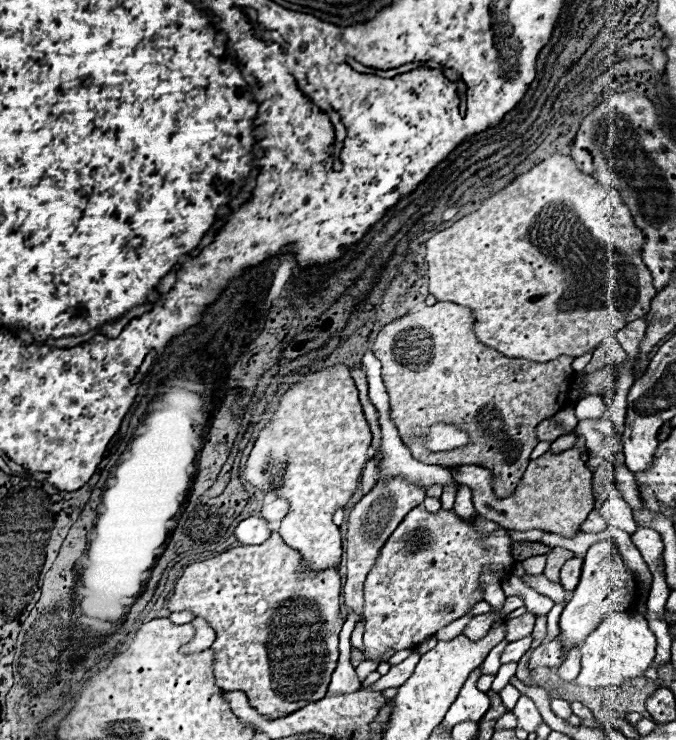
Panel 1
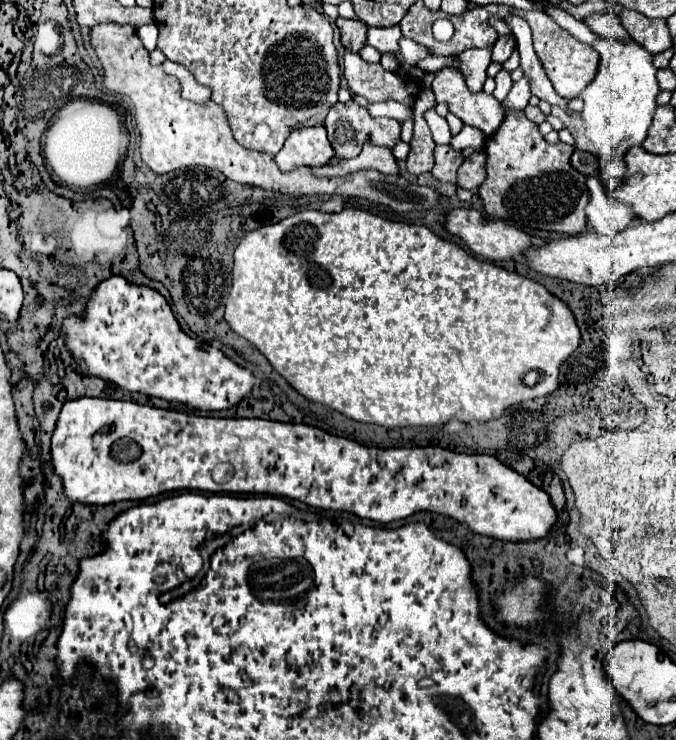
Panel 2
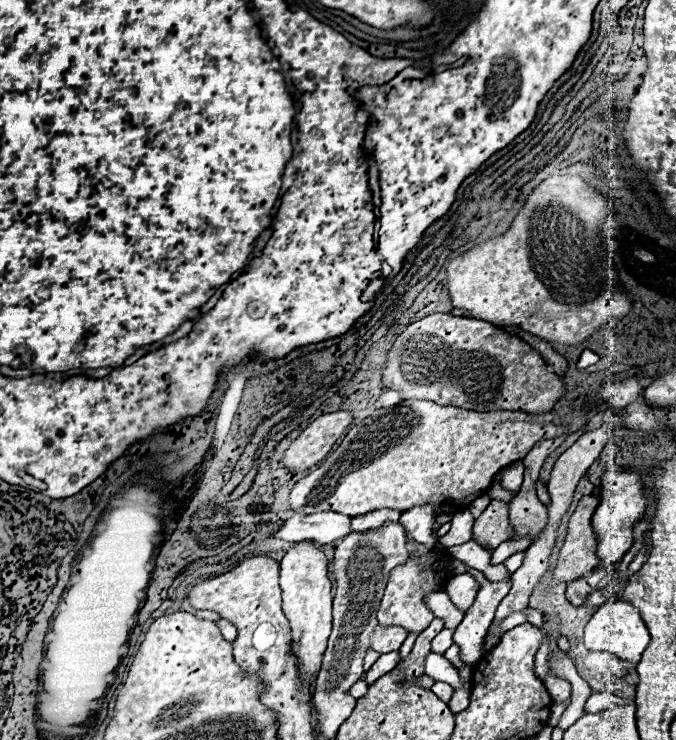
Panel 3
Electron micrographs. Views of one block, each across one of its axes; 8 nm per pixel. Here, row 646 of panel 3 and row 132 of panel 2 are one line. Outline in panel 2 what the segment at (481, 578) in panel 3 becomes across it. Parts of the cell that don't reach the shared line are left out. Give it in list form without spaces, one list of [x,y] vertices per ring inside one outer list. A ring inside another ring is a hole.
[[[466,126],[452,138],[452,148],[454,150],[464,150],[464,148],[474,148],[474,150],[482,150],[480,146],[484,144],[484,134],[478,130],[478,128],[472,128],[472,126]]]

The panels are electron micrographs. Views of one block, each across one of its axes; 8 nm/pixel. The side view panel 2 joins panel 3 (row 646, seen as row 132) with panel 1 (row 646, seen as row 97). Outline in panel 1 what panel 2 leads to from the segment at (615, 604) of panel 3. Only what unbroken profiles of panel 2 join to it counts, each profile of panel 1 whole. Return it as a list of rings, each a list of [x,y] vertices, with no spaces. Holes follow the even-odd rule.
[[[610,612],[602,624],[580,646],[582,670],[576,678],[580,688],[622,686],[630,678],[642,676],[656,656],[656,636],[638,612]]]

